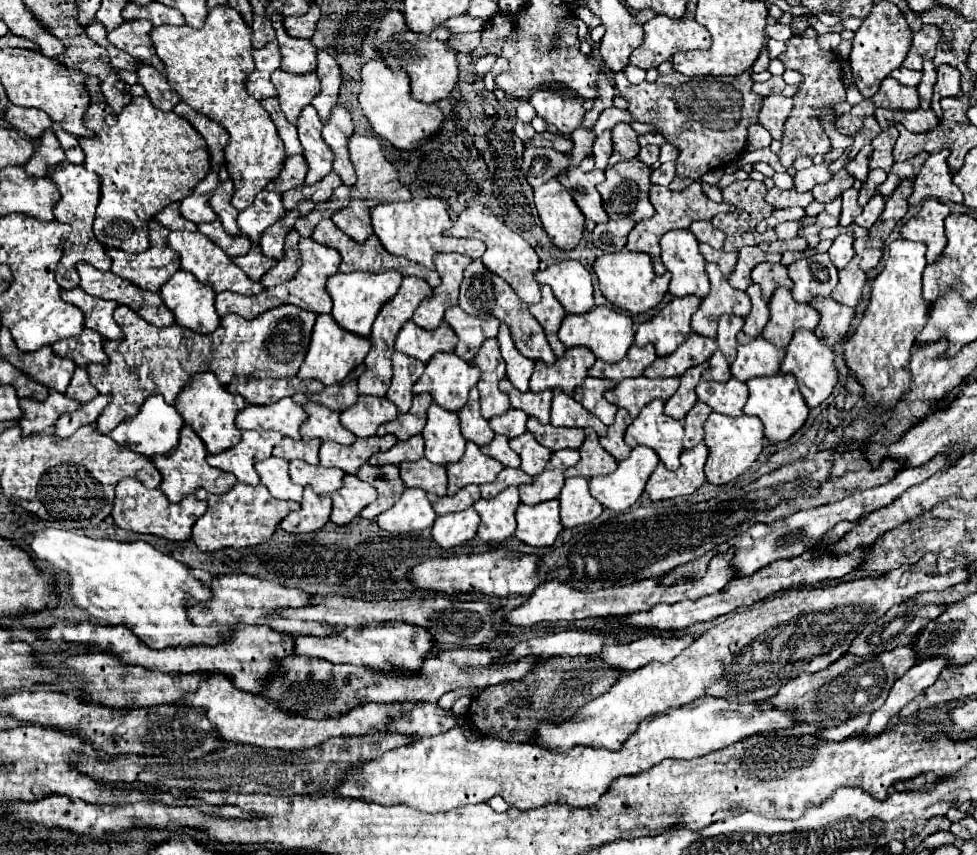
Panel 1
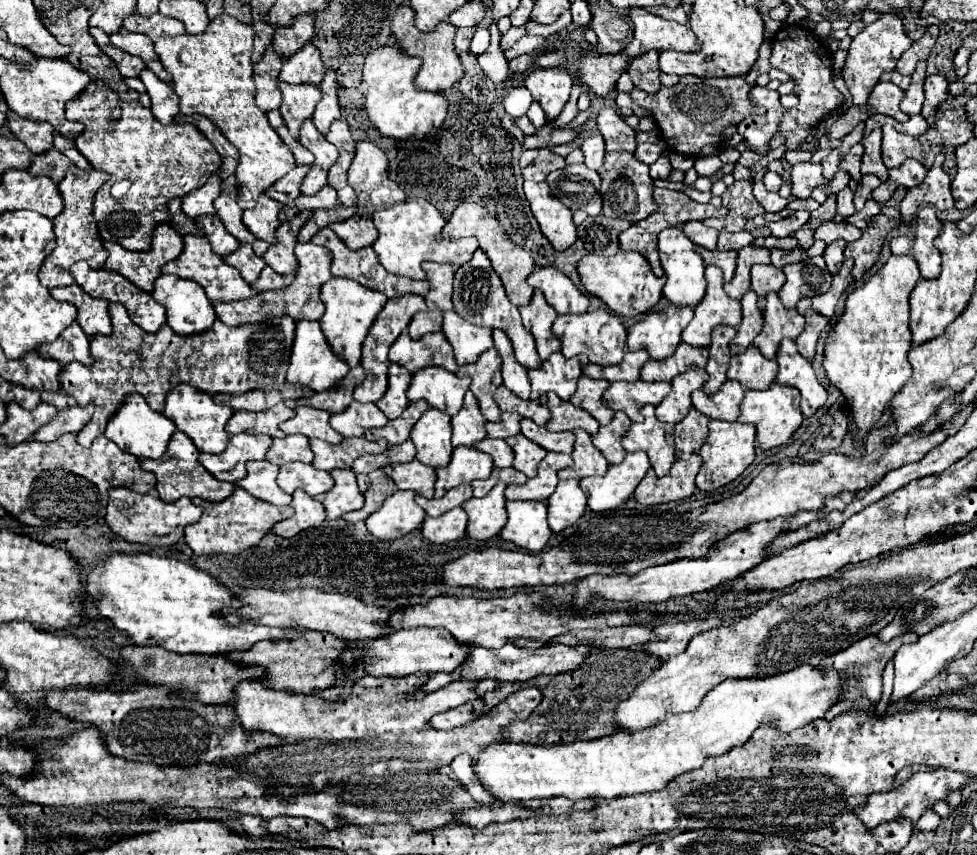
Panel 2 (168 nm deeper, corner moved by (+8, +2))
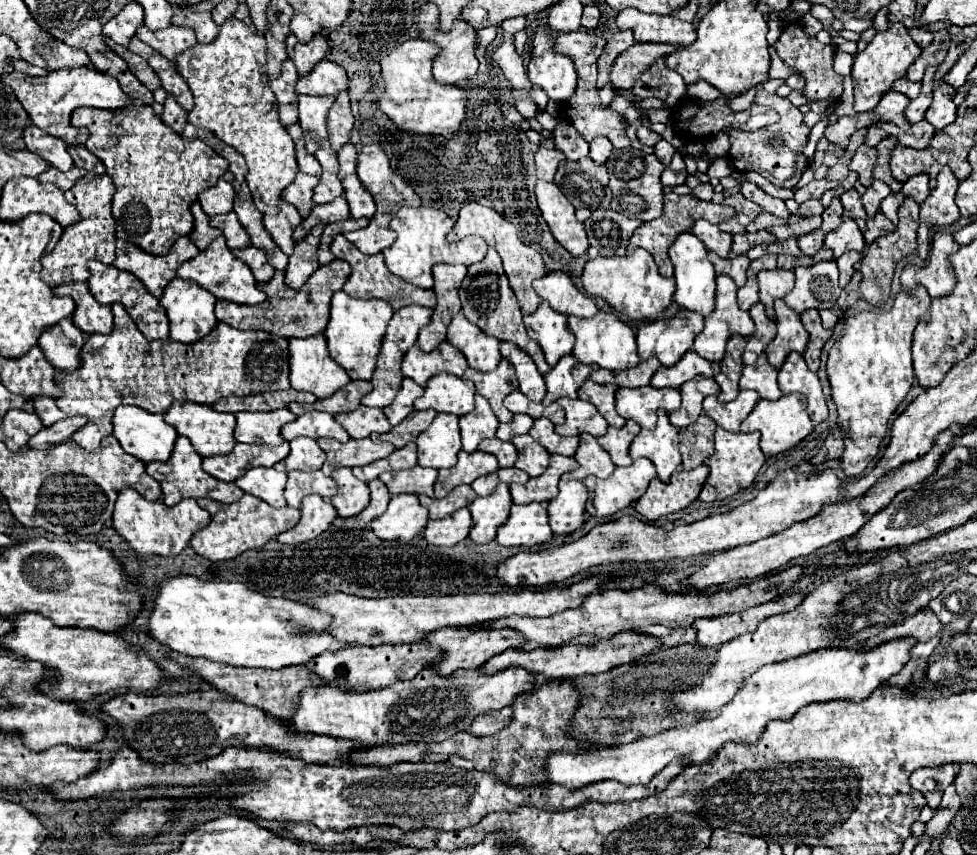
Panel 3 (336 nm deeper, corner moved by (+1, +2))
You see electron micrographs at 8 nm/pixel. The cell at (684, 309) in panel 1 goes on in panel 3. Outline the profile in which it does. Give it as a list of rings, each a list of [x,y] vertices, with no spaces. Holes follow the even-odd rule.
[[[681,309],[669,321],[643,323],[637,333],[639,357],[657,357],[665,367],[675,365],[693,345],[697,333],[703,331],[703,317]]]

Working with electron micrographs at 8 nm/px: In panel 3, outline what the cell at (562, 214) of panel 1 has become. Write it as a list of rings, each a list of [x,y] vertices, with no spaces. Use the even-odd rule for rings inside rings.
[[[537,181],[537,203],[543,219],[547,221],[553,237],[573,255],[581,257],[589,249],[583,223],[575,219],[575,207],[567,201],[563,191],[555,183]]]

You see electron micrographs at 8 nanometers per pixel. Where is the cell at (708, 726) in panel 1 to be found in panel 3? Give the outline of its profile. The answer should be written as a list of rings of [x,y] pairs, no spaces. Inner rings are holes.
[[[901,637],[895,641],[887,641],[885,645],[877,645],[875,649],[859,647],[827,647],[815,653],[807,653],[803,657],[781,661],[775,665],[765,665],[741,687],[735,699],[707,721],[699,721],[691,727],[677,727],[659,735],[643,737],[629,745],[619,745],[611,749],[591,749],[577,755],[567,753],[551,753],[545,773],[549,783],[559,783],[569,789],[579,789],[595,781],[615,779],[623,785],[647,785],[655,773],[667,767],[677,757],[687,757],[689,765],[707,763],[719,747],[727,741],[747,741],[755,743],[765,725],[773,719],[789,721],[801,707],[809,703],[823,701],[863,701],[871,695],[881,683],[885,683],[891,675],[899,673],[903,665],[911,659],[911,649],[917,645],[913,637]]]

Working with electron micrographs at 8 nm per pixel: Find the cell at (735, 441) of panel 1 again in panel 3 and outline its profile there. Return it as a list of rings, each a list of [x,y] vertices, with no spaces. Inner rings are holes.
[[[717,427],[715,453],[705,461],[711,473],[701,489],[699,499],[705,503],[711,503],[711,501],[719,501],[735,495],[737,491],[749,487],[755,481],[763,463],[765,463],[765,455],[759,449],[759,433],[729,433],[723,427]]]

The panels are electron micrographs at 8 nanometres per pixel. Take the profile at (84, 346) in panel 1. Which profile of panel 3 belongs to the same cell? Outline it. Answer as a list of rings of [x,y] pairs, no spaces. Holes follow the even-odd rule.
[[[63,319],[51,329],[45,329],[39,337],[47,361],[59,371],[75,371],[81,365],[79,353],[85,343],[83,331],[79,331],[71,319]]]

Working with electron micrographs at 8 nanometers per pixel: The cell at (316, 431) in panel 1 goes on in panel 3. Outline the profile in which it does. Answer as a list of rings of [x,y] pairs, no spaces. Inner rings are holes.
[[[307,411],[307,413],[303,413],[293,423],[283,425],[281,437],[285,441],[291,441],[295,437],[311,437],[311,439],[331,437],[331,439],[337,439],[341,443],[345,443],[349,439],[347,431],[333,419],[333,415],[329,415],[325,411]]]

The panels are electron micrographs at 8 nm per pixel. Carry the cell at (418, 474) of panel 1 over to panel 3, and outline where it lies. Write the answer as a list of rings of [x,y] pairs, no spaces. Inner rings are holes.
[[[415,465],[407,471],[391,471],[383,473],[379,477],[385,487],[397,495],[397,493],[413,493],[413,495],[427,495],[433,497],[433,483],[437,479],[437,469],[427,469]]]

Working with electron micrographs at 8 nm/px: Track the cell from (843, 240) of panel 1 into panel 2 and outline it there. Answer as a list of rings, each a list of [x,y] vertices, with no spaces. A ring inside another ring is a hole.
[[[836,239],[834,243],[830,243],[824,251],[824,259],[826,259],[826,265],[828,265],[828,271],[834,275],[840,271],[842,267],[842,261],[844,261],[844,247],[846,247],[846,241],[840,241]]]

